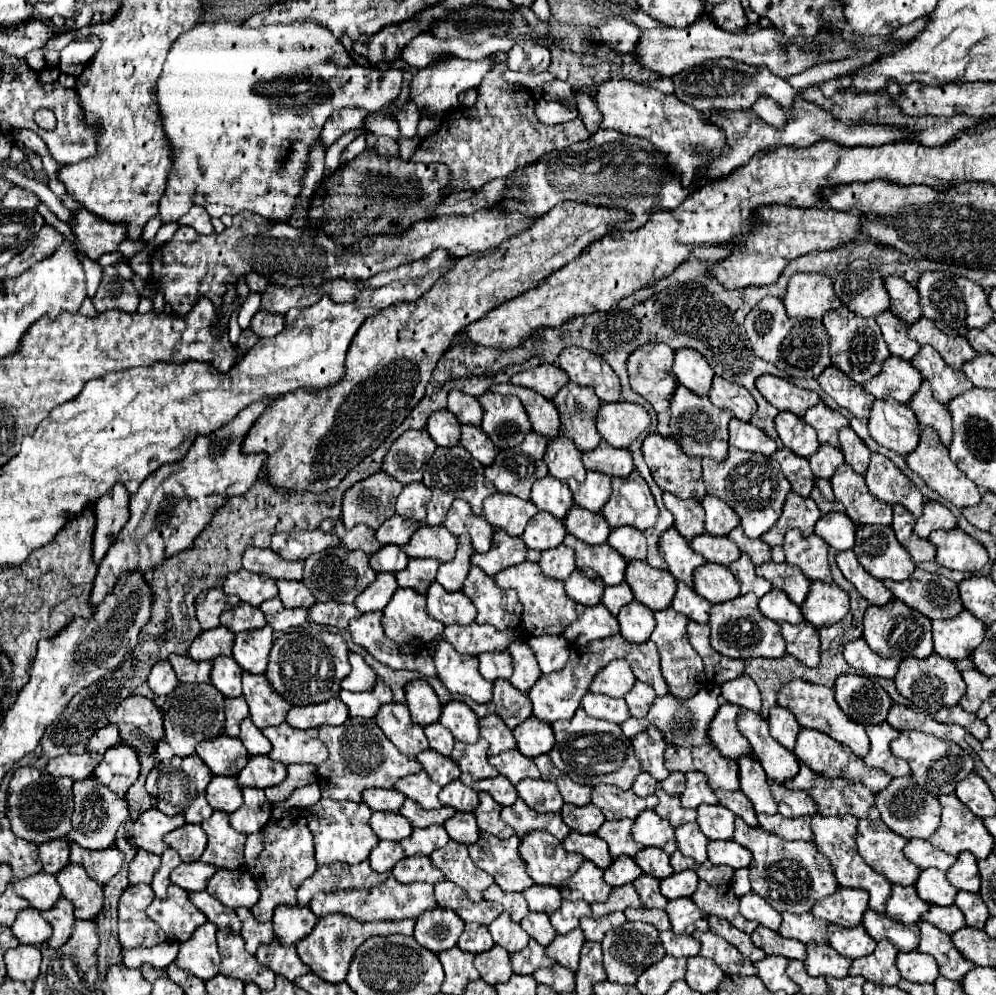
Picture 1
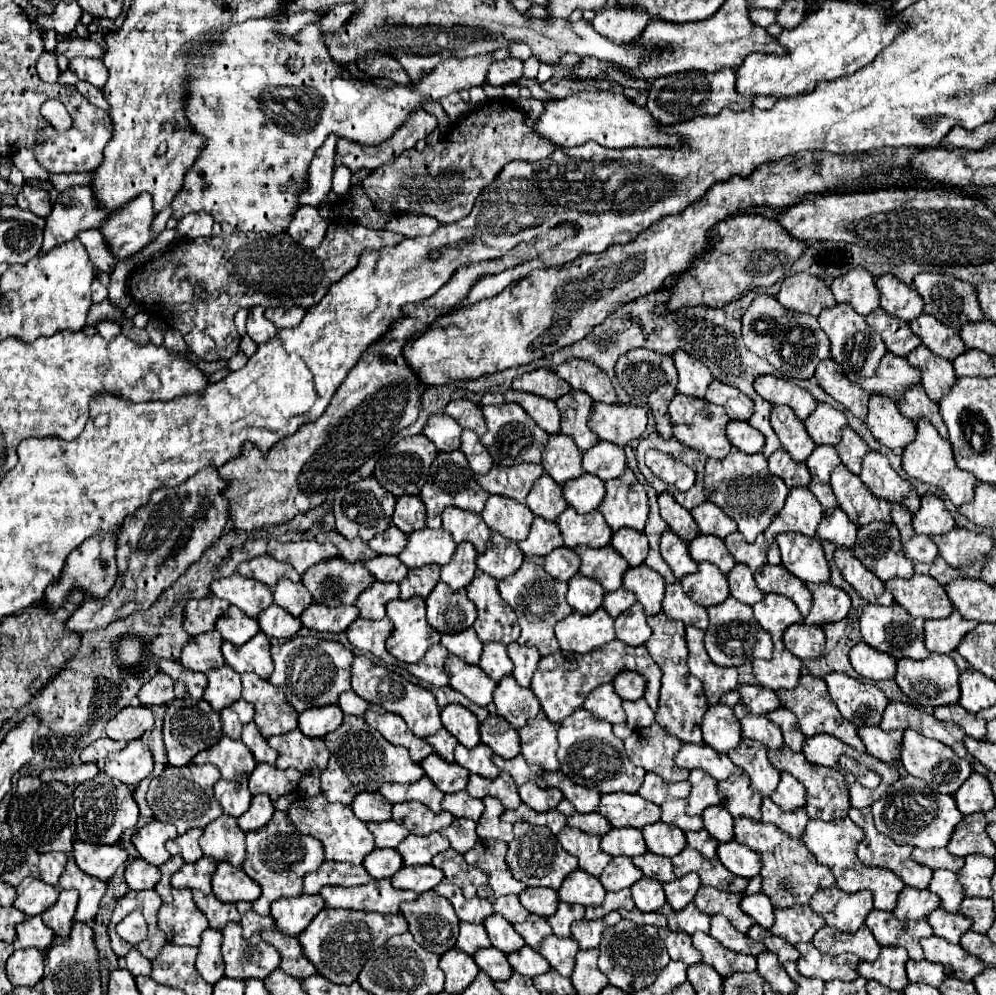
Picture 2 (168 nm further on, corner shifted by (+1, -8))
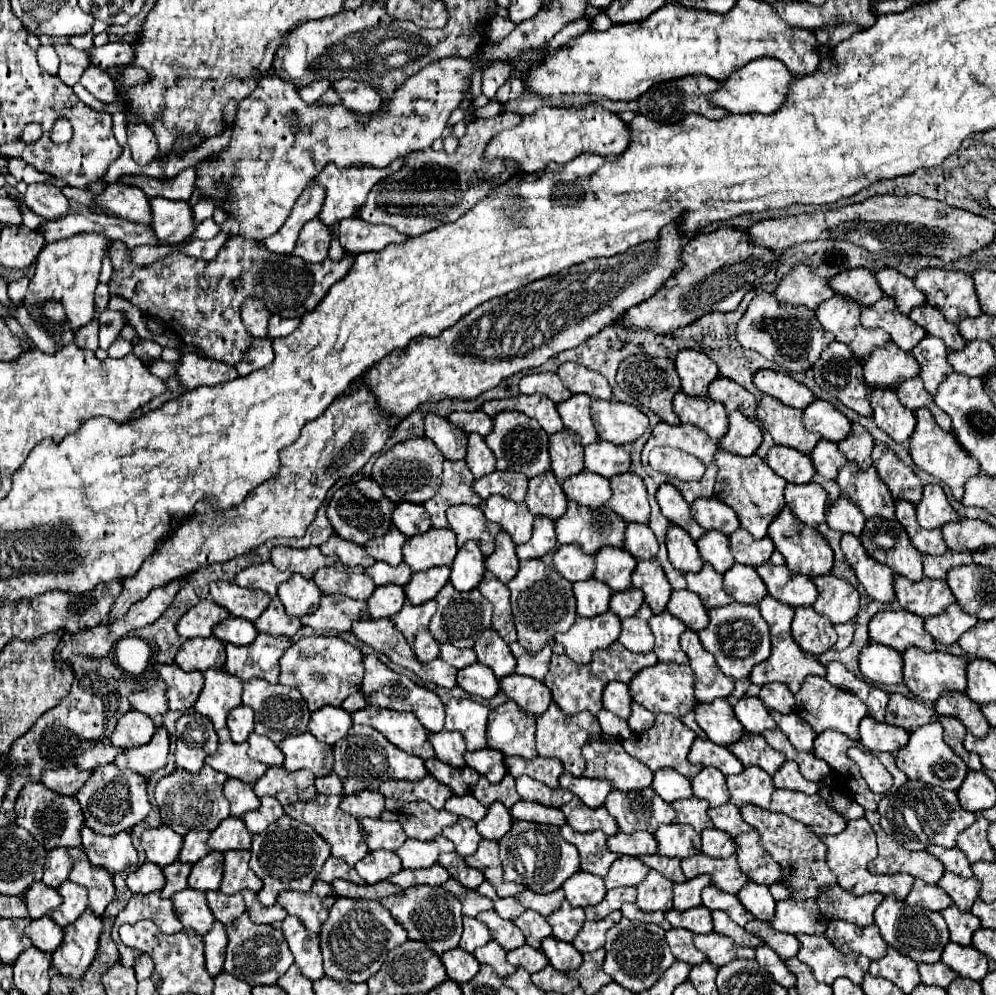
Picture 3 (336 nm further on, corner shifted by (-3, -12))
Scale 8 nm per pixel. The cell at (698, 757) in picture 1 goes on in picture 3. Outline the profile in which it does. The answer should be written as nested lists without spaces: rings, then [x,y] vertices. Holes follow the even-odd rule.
[[[697,738],[691,746],[689,762],[691,764],[701,764],[701,766],[713,766],[713,768],[721,770],[725,776],[743,772],[741,762],[733,754],[729,754],[729,748],[719,746],[711,740],[699,740]]]

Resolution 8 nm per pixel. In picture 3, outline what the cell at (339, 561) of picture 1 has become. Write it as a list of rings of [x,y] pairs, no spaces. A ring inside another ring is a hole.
[[[329,566],[317,570],[313,580],[323,594],[343,594],[353,600],[367,600],[375,590],[375,582],[363,568]]]

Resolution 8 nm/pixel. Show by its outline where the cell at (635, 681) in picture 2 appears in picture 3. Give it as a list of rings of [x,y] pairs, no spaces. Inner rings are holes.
[[[663,664],[645,668],[637,672],[629,682],[629,694],[633,702],[649,708],[651,712],[669,712],[673,716],[683,716],[697,700],[693,696],[693,670],[689,664]]]

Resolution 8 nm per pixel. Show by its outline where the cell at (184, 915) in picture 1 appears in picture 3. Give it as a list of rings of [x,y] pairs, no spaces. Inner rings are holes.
[[[185,888],[173,894],[171,902],[175,906],[179,922],[183,924],[183,930],[193,930],[199,936],[205,936],[211,930],[215,918],[205,902],[205,894],[201,894],[199,890]]]

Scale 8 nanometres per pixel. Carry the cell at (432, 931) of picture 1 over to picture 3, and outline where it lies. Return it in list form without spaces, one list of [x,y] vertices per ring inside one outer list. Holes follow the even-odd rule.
[[[413,886],[401,898],[385,898],[381,904],[407,930],[411,940],[425,942],[435,954],[445,954],[459,946],[461,938],[461,902],[441,886]]]

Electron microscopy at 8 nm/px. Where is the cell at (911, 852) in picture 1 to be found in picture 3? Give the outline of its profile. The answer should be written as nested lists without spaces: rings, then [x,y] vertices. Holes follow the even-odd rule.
[[[927,846],[927,852],[931,854],[931,856],[935,856],[939,862],[943,862],[943,866],[945,866],[945,870],[949,870],[949,872],[955,872],[955,874],[959,874],[959,876],[973,876],[973,872],[971,872],[971,864],[969,864],[969,860],[965,858],[965,854],[961,854],[961,850],[957,850],[957,848],[941,848],[941,846]]]

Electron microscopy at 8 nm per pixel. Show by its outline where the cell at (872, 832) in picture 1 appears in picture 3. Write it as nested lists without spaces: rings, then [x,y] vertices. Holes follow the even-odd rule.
[[[865,812],[865,820],[871,824],[873,832],[877,834],[877,844],[879,844],[879,856],[869,862],[869,872],[873,874],[899,874],[905,872],[913,878],[921,878],[927,884],[937,884],[941,876],[945,874],[945,868],[937,858],[933,858],[927,852],[909,852],[893,838],[889,838],[881,826],[877,812]]]

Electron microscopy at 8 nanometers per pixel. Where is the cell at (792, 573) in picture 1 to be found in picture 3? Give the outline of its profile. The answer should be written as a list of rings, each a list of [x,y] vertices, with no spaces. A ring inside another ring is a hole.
[[[765,562],[757,568],[757,574],[765,582],[773,598],[793,608],[813,606],[817,600],[817,590],[811,578],[805,578],[801,574],[789,574],[787,566],[775,566],[771,562]]]

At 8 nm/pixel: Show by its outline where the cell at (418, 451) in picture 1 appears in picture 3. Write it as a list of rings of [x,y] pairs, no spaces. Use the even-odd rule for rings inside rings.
[[[411,438],[405,442],[395,444],[391,450],[381,454],[373,464],[373,480],[383,488],[385,496],[393,502],[417,502],[423,504],[425,500],[433,498],[441,484],[441,466],[443,454],[437,450],[429,438]]]

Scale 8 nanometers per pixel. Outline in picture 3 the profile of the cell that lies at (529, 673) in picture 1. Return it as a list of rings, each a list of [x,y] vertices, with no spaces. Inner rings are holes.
[[[511,644],[509,646],[515,660],[517,660],[517,674],[535,678],[535,680],[543,680],[547,670],[549,670],[549,658],[551,658],[551,646],[545,646],[541,652],[537,654],[529,654],[521,644]]]

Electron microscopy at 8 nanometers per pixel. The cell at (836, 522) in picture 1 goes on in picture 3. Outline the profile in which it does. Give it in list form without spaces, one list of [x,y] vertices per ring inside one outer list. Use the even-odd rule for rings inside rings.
[[[839,496],[833,504],[829,504],[827,526],[841,534],[849,532],[853,536],[859,536],[865,526],[865,516],[857,510],[857,506],[853,506],[853,502]]]

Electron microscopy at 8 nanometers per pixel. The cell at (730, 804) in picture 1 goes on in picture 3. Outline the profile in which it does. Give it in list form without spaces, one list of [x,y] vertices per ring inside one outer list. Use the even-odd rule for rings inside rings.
[[[757,766],[745,768],[737,776],[729,776],[727,788],[731,794],[729,802],[735,804],[737,808],[745,808],[745,806],[753,804],[753,806],[759,806],[765,810],[769,808],[769,800],[775,790],[769,774],[765,774],[765,770],[761,770]]]

